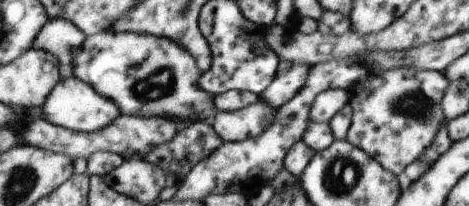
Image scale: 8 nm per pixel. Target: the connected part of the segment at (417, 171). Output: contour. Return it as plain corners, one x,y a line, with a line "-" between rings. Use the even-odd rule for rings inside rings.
443,122
443,126
439,128
433,144
425,150
425,154
423,154
419,160
415,160
411,166
405,168
405,172
401,174
401,182
407,184
407,186
415,184
415,182
441,158
441,154
445,154
445,152
449,150
451,144
453,144
453,142
449,140
449,134
445,132
445,122

